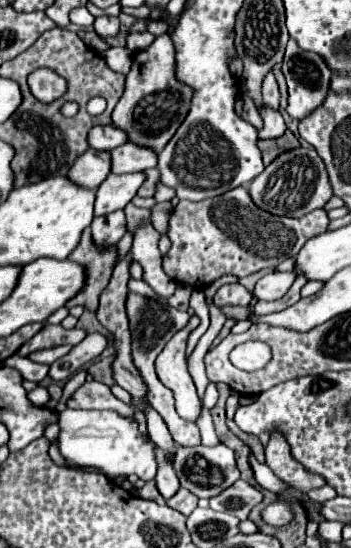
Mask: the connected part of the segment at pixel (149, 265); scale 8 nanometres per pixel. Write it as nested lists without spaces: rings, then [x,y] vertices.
[[[150,223],[138,227],[132,243],[132,259],[142,265],[142,279],[154,289],[154,293],[162,299],[170,299],[176,291],[176,283],[166,277],[162,271],[162,253],[158,251],[158,233]]]

